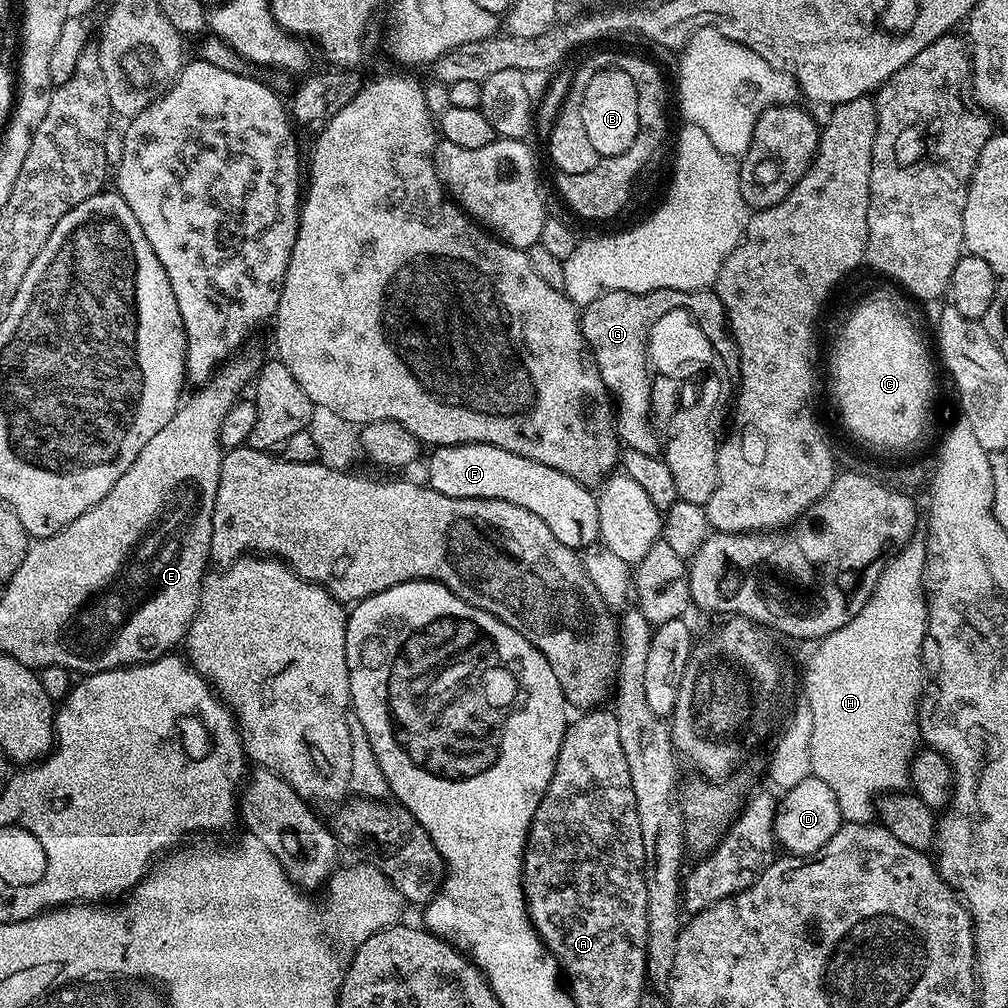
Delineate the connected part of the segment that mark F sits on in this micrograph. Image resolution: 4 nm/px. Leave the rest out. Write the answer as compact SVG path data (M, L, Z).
M446 444L435 449L436 452L428 460L427 487L438 490L438 494L446 494L446 498L494 498L502 502L514 502L514 506L522 506L522 510L530 510L530 514L538 514L550 526L550 534L562 542L562 546L583 550L597 543L600 538L598 526L598 506L596 496L585 485L574 478L554 470L550 466L542 466L542 462L534 462L530 458L522 458L510 450L502 450L493 444Z

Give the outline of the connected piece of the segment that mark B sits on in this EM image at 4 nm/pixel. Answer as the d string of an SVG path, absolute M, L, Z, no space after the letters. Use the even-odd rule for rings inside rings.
M614 68L596 73L585 88L582 122L586 126L586 138L590 138L590 146L594 146L597 157L617 156L630 150L638 134L638 90L634 90L629 75Z

